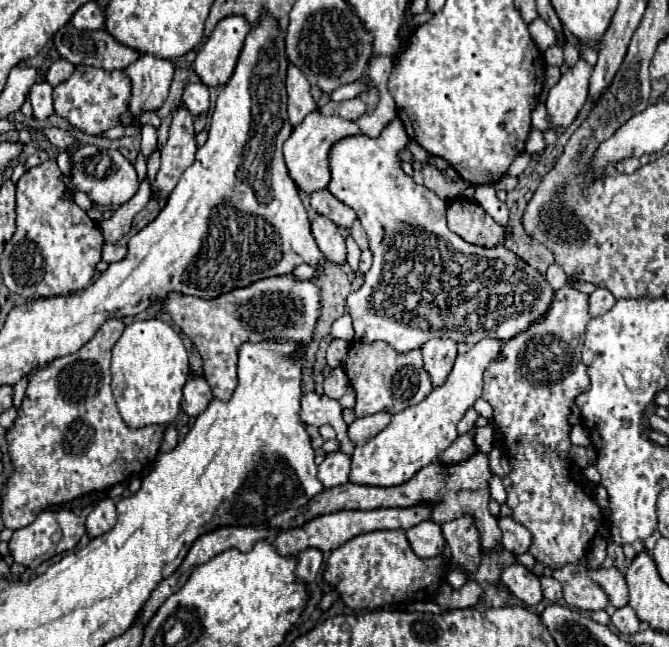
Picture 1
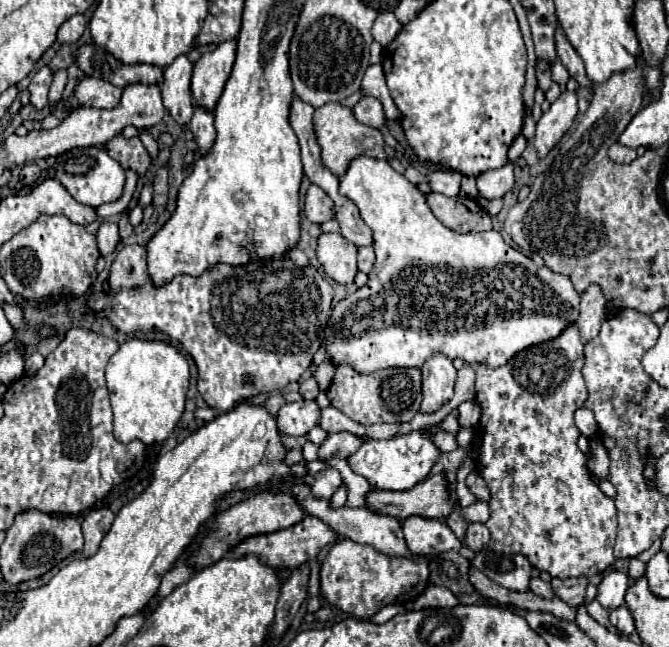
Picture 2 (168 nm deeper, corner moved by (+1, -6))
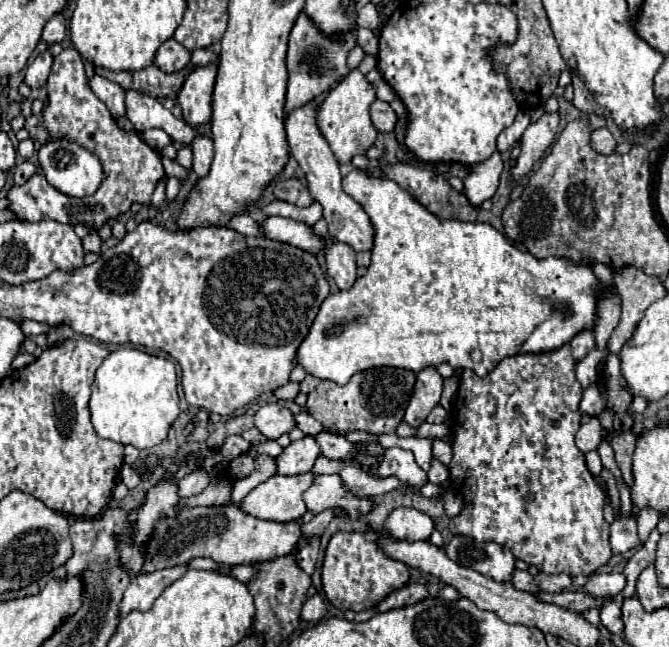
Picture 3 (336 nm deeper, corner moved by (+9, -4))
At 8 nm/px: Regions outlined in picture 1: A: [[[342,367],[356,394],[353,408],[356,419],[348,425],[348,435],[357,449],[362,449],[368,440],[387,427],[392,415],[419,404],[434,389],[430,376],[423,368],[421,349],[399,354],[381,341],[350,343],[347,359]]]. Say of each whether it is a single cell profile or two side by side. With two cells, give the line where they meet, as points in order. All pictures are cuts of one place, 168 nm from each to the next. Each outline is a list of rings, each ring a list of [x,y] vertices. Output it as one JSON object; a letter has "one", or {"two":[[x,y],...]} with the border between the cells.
{"A":{"two":[[391,415],[387,411],[378,411],[356,418]]}}

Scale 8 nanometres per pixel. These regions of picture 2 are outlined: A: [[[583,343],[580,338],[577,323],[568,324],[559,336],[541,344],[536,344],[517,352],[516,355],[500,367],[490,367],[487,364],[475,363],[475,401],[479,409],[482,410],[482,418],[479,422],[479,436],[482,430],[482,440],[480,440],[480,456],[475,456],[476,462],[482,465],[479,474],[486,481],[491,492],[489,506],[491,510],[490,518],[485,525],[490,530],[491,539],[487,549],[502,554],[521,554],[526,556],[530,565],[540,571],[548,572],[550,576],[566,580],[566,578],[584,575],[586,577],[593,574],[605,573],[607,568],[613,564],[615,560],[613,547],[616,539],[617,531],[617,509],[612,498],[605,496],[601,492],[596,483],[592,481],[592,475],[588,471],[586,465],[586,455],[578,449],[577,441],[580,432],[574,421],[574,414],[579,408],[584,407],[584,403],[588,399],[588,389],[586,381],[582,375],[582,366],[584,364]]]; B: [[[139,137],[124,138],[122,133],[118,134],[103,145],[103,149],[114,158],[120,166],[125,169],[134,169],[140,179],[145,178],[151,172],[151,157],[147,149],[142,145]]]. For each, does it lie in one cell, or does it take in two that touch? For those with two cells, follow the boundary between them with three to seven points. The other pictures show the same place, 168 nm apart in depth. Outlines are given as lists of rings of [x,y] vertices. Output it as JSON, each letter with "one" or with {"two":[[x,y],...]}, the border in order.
{"A":"one","B":"one"}

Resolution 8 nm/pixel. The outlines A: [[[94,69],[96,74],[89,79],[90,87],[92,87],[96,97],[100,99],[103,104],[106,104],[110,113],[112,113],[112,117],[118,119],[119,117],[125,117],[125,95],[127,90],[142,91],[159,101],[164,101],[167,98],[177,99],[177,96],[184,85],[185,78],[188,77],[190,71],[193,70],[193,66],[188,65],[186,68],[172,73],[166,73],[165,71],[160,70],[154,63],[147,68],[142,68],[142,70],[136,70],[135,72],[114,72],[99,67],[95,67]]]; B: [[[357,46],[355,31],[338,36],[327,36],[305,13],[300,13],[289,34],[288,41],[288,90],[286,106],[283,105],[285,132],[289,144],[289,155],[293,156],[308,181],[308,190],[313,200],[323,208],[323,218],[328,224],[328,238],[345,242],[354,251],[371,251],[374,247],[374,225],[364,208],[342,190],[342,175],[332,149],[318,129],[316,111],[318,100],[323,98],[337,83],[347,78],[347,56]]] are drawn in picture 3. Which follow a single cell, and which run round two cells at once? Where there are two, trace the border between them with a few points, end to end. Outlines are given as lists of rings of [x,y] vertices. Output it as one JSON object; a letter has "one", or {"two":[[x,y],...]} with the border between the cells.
{"A":{"two":[[96,74],[116,81],[126,91]]},"B":{"two":[[317,100],[308,101],[286,114]]}}

